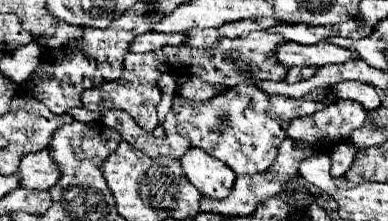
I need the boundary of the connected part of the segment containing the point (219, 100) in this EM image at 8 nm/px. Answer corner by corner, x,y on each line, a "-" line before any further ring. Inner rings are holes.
242,83
232,91
220,93
206,103
190,101
184,97
174,97
172,109
166,115
162,127
166,133
186,135
192,141
192,147
204,149
208,155
224,161
236,175
262,173
272,167
280,143
286,139
286,129
292,119
312,115
322,111
326,105
338,101
332,89
312,89
300,99
286,95
270,95
256,87
256,83

